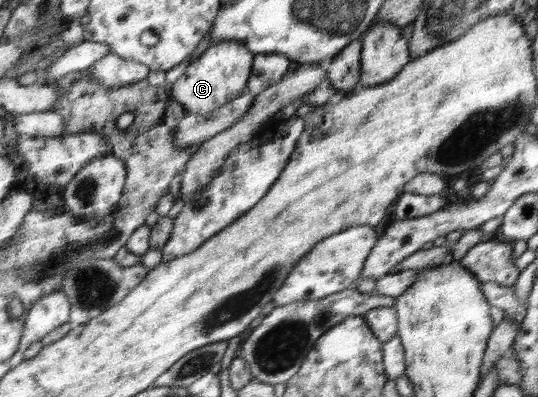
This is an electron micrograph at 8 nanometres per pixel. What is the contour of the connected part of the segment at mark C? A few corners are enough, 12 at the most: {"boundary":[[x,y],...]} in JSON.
{"boundary":[[211,42],[169,86],[189,114],[245,93],[253,53]]}

